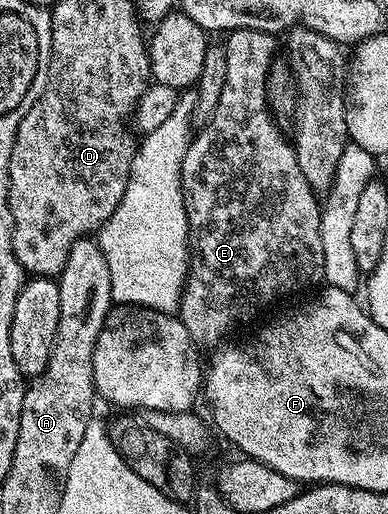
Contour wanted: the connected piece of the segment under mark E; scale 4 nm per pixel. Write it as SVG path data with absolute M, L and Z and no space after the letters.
M241 29L230 32L226 36L225 46L225 89L221 89L221 97L217 101L217 109L213 117L202 128L203 131L194 136L185 153L183 162L183 200L187 210L187 229L191 240L191 265L187 269L187 284L183 287L183 296L179 302L177 317L189 329L189 337L196 341L203 339L223 339L235 327L238 319L246 317L250 311L263 307L267 299L274 297L278 291L295 291L298 287L311 287L314 283L322 284L323 270L327 267L328 248L321 241L321 199L301 173L301 165L297 165L295 149L290 138L279 132L280 124L267 101L267 74L270 73L275 55L276 36L269 31L257 29Z

